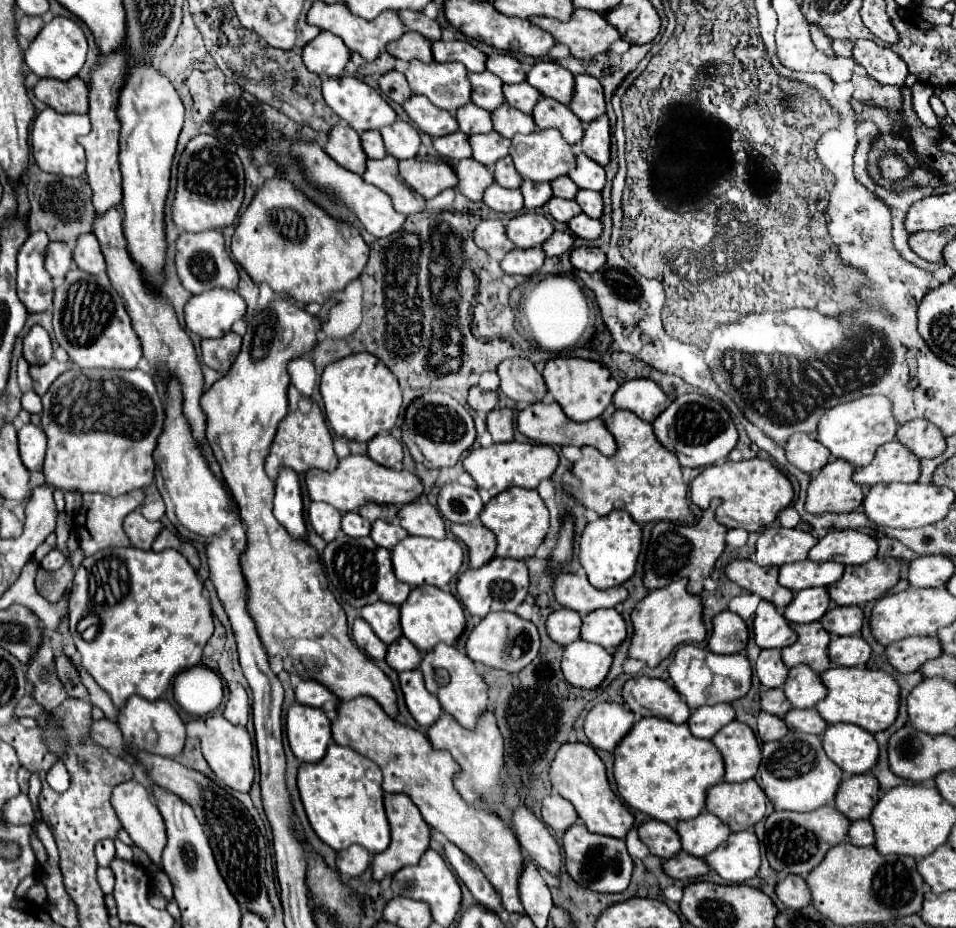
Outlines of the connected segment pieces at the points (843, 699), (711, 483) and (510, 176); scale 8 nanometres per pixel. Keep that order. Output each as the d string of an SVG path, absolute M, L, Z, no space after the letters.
M833 666L821 674L821 680L827 686L827 696L817 702L815 708L829 724L849 722L865 728L871 734L877 734L895 722L901 690L897 688L897 680L893 680L893 676L889 676L887 672L857 666Z
M751 458L751 460L741 460L741 462L731 462L727 460L723 466L707 466L693 482L691 482L691 502L697 504L699 508L709 508L709 502L713 498L721 498L723 504L717 508L717 520L725 524L727 528L743 528L747 532L759 532L761 528L767 528L775 522L777 514L787 508L793 500L793 486L785 474L781 474L769 460L761 458Z
M505 156L505 158L501 158L501 160L495 164L493 176L495 176L495 182L501 184L501 186L505 186L505 188L519 188L521 182L523 182L521 174L517 174L515 168L513 168L511 156Z

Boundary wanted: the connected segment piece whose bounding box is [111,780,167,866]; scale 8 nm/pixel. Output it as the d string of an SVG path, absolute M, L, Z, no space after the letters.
M129 780L129 782L123 782L119 784L115 790L113 790L113 796L111 796L111 804L121 820L121 826L129 832L131 840L143 850L147 852L147 856L151 858L153 864L161 866L161 852L165 848L165 840L167 840L167 834L165 834L165 824L163 824L163 816L159 814L157 806L149 800L149 790L139 784L137 780Z

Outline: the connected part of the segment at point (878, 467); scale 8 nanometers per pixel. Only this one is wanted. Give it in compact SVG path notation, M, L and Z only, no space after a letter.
M899 440L883 444L869 466L857 468L853 480L861 486L873 486L879 482L917 482L921 476L921 462L909 454Z

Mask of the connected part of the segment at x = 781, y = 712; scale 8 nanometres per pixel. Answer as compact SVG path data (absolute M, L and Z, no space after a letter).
M773 688L773 690L765 690L761 694L761 710L763 712L769 712L769 714L775 714L775 716L785 716L789 712L791 704L789 700L785 698L783 690L781 688Z

